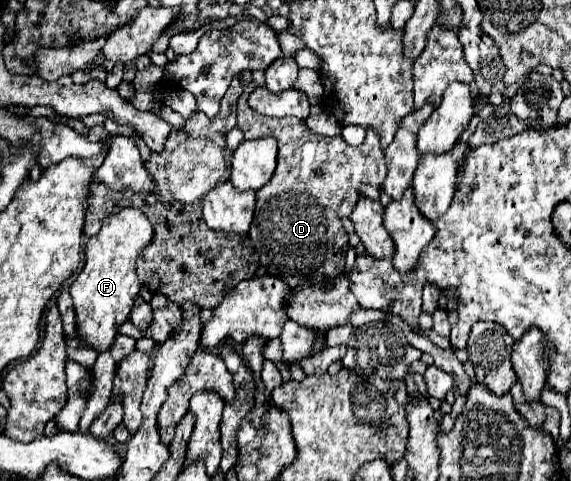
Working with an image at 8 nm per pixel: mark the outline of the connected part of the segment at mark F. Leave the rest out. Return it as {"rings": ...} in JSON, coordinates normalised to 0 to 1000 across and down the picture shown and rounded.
{"rings":[[[214,432],[214,441],[189,449],[175,482],[161,491],[151,507],[151,549],[126,586],[123,611],[130,624],[137,694],[147,715],[161,719],[172,732],[193,728],[200,699],[207,694],[207,678],[224,665],[235,615],[242,615],[249,599],[235,549],[249,516],[256,516],[266,495],[270,478],[256,445],[238,432]]]}

